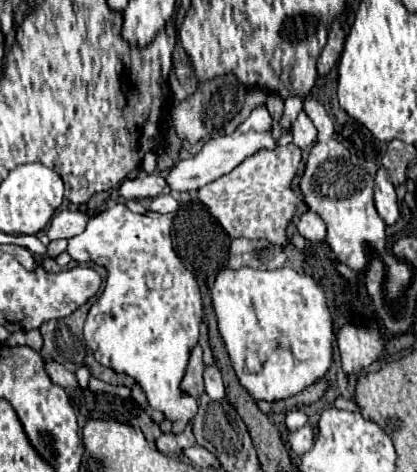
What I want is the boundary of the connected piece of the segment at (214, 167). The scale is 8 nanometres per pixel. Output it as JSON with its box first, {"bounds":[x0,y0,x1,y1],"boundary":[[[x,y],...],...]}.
{"bounds":[165,106,277,192],"boundary":[[[259,106],[255,108],[249,118],[233,132],[233,134],[225,134],[225,136],[219,136],[219,138],[213,138],[209,140],[199,154],[187,158],[187,160],[181,160],[177,162],[169,174],[165,176],[167,184],[171,190],[187,190],[187,192],[195,192],[199,190],[201,186],[229,174],[235,166],[239,166],[245,158],[249,158],[251,154],[259,152],[259,150],[275,150],[277,148],[277,140],[271,136],[271,126],[273,126],[273,118],[269,114],[269,110],[265,106]]]}

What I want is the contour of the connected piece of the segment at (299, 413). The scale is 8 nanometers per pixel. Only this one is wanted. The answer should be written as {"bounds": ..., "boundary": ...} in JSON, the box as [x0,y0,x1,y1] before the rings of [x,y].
{"bounds":[285,408,307,430],"boundary":[[[299,408],[291,410],[287,414],[287,418],[285,418],[285,428],[289,428],[289,430],[297,430],[297,428],[301,428],[305,424],[307,424],[307,414],[303,410],[299,410]]]}

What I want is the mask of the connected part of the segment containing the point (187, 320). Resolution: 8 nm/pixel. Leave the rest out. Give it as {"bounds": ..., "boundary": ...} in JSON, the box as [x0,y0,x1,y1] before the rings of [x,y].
{"bounds":[67,204,203,432],"boundary":[[[115,204],[87,222],[85,232],[69,238],[67,252],[75,262],[93,262],[105,266],[109,278],[105,282],[103,294],[91,306],[85,320],[85,340],[91,346],[95,360],[101,366],[115,370],[117,374],[127,374],[137,380],[137,384],[147,394],[149,404],[155,410],[165,412],[173,422],[173,432],[181,432],[189,420],[197,414],[197,400],[191,396],[181,396],[179,382],[187,368],[191,348],[199,338],[199,324],[203,320],[203,302],[197,278],[181,264],[171,242],[173,214],[161,214],[149,218],[145,214],[133,214],[125,204]]]}

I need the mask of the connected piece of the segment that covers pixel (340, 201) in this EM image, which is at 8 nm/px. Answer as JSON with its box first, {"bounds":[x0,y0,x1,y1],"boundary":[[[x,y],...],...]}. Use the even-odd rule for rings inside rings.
{"bounds":[301,96,385,272],"boundary":[[[307,96],[305,112],[313,120],[319,136],[301,176],[301,192],[309,208],[317,212],[327,224],[327,244],[337,254],[337,258],[355,272],[361,272],[369,264],[369,250],[371,256],[385,256],[385,222],[379,218],[373,206],[373,178],[377,166],[373,162],[359,160],[341,142],[333,140],[333,122],[319,98]]]}

